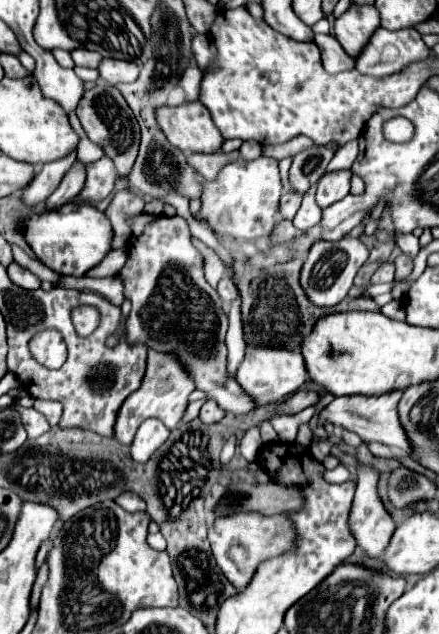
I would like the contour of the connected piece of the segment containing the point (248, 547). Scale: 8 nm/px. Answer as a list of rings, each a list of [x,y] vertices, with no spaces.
[[[237,513],[233,517],[219,517],[209,527],[209,543],[213,549],[213,557],[235,589],[245,589],[261,561],[289,551],[293,547],[293,537],[295,533],[291,521],[285,515],[257,517],[257,513]]]

